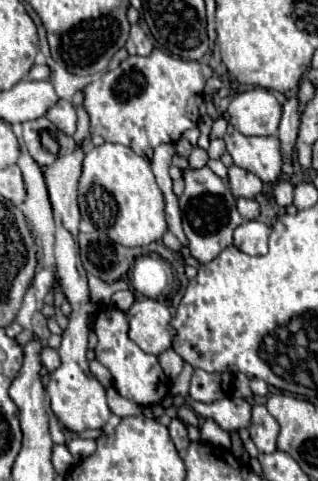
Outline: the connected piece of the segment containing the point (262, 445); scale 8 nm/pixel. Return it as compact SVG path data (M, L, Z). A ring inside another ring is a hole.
M254 405L254 409L252 409L252 423L250 423L248 429L250 429L250 437L256 443L260 453L276 451L276 437L278 437L280 425L268 413L266 405Z

